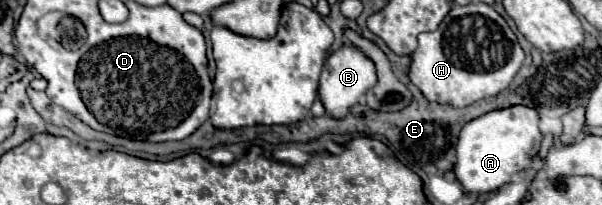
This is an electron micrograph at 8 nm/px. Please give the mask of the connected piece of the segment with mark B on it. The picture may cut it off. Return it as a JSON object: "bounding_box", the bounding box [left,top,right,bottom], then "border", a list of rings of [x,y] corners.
{"bounding_box":[319,46,377,118],"border":[[[341,46],[327,58],[323,66],[321,80],[319,80],[319,96],[321,96],[321,102],[325,104],[325,110],[331,116],[343,118],[353,104],[366,103],[366,92],[375,84],[377,84],[377,74],[375,74],[375,64],[371,62],[371,58],[363,54],[357,46]]]}

